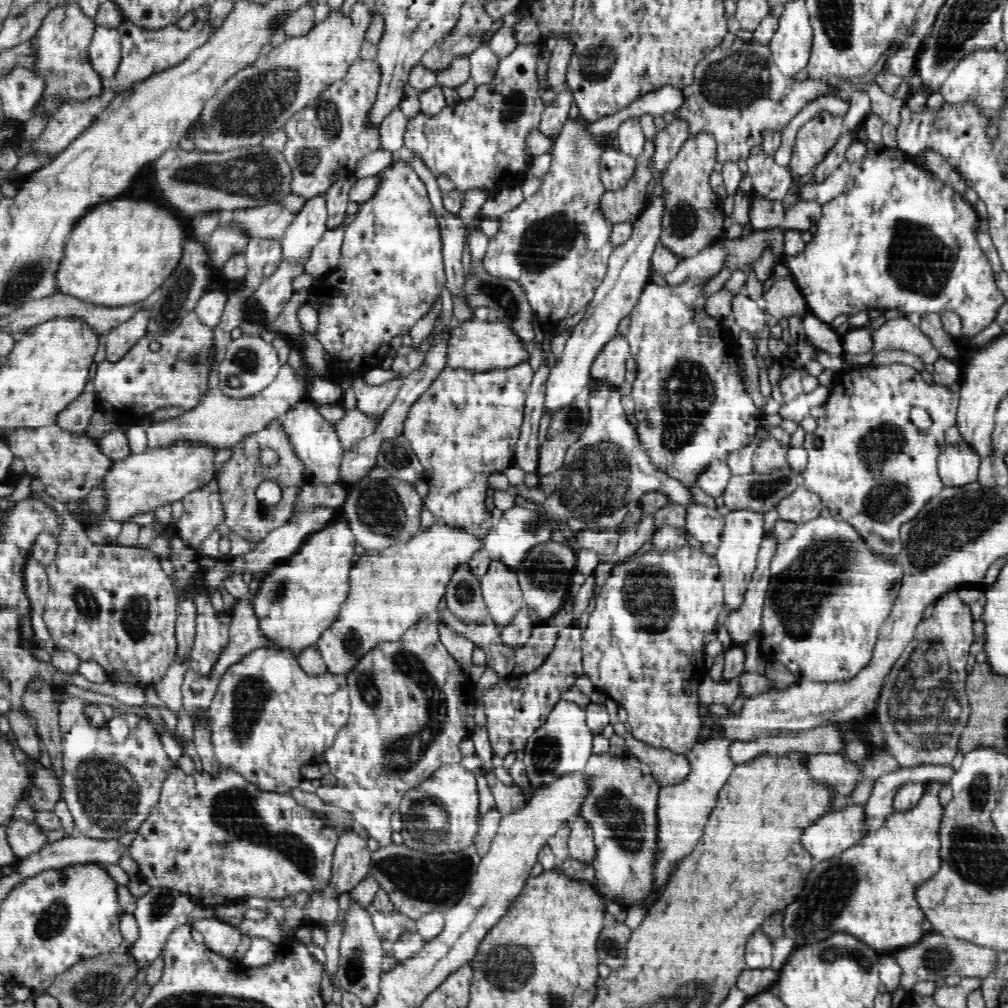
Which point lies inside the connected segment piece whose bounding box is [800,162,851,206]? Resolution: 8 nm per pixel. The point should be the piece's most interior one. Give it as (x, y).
(830, 190)

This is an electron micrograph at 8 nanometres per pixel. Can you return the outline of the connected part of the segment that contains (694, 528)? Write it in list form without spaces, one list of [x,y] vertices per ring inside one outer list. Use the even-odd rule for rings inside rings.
[[[694,502],[684,505],[684,526],[686,532],[690,533],[701,543],[718,547],[723,535],[725,523],[725,511],[710,509],[705,505]]]

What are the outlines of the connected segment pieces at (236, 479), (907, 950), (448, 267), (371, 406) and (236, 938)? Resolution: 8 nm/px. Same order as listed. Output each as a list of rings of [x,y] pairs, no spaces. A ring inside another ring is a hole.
[[[280,422],[272,423],[266,431],[250,435],[238,444],[230,462],[219,476],[221,497],[227,512],[225,524],[241,537],[252,543],[260,542],[273,528],[284,525],[288,510],[292,508],[292,496],[302,485],[302,463],[298,461],[286,441],[286,433],[280,429]],[[272,448],[280,456],[273,468],[264,468],[262,450]]]
[[[932,931],[927,932],[919,942],[908,947],[892,948],[886,954],[898,963],[902,971],[900,986],[908,993],[914,992],[919,982],[938,982],[952,974],[959,974],[962,977],[979,974],[986,977],[995,962],[995,951],[991,948],[973,944],[968,940],[946,938],[941,933]]]
[[[402,146],[395,152],[397,159],[404,160],[408,164],[413,164],[415,169],[424,178],[424,183],[428,186],[428,193],[432,200],[432,205],[436,208],[436,219],[441,230],[441,244],[443,255],[443,269],[446,277],[446,286],[449,290],[456,290],[462,280],[464,280],[464,268],[462,267],[462,255],[466,248],[466,224],[460,218],[453,216],[443,208],[443,197],[439,190],[437,180],[429,174],[429,170],[424,167],[424,162],[418,160],[410,150]]]
[[[386,381],[382,386],[371,386],[364,382],[354,382],[356,410],[366,417],[380,417],[395,399],[398,381]]]
[[[216,917],[198,921],[194,927],[202,933],[208,950],[227,959],[234,958],[238,947],[244,942],[244,936],[236,927]]]

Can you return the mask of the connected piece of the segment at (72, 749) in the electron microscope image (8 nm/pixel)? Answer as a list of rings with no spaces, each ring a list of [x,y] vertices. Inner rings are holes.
[[[69,696],[59,704],[59,712],[63,793],[73,816],[76,834],[86,838],[112,840],[134,832],[149,815],[151,808],[160,802],[164,778],[176,766],[164,750],[161,734],[158,734],[147,718],[128,712],[121,717],[127,721],[130,733],[122,744],[118,744],[109,732],[108,721],[117,715],[111,706],[83,703],[80,698]]]

